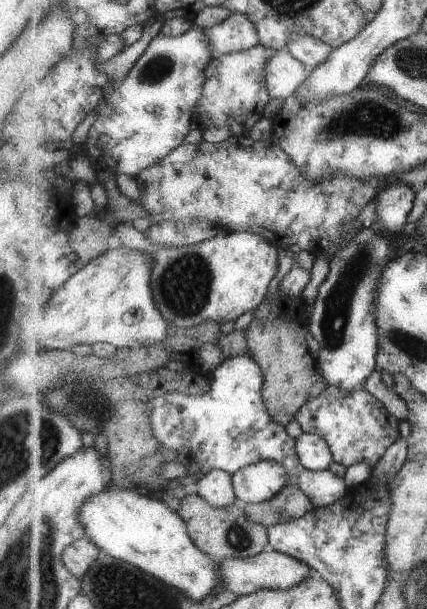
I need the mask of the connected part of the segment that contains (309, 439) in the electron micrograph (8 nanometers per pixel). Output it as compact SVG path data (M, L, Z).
M303 432L295 438L295 447L303 465L313 471L330 469L334 457L329 444L323 437L316 433Z

